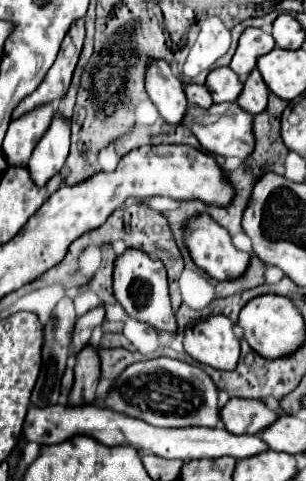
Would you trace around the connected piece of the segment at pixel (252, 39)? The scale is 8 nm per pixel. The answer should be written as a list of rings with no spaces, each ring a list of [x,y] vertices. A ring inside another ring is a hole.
[[[247,27],[239,37],[239,45],[229,67],[237,73],[241,81],[245,81],[247,75],[255,69],[257,57],[269,53],[273,47],[275,47],[275,41],[271,35],[263,33],[257,27]]]

